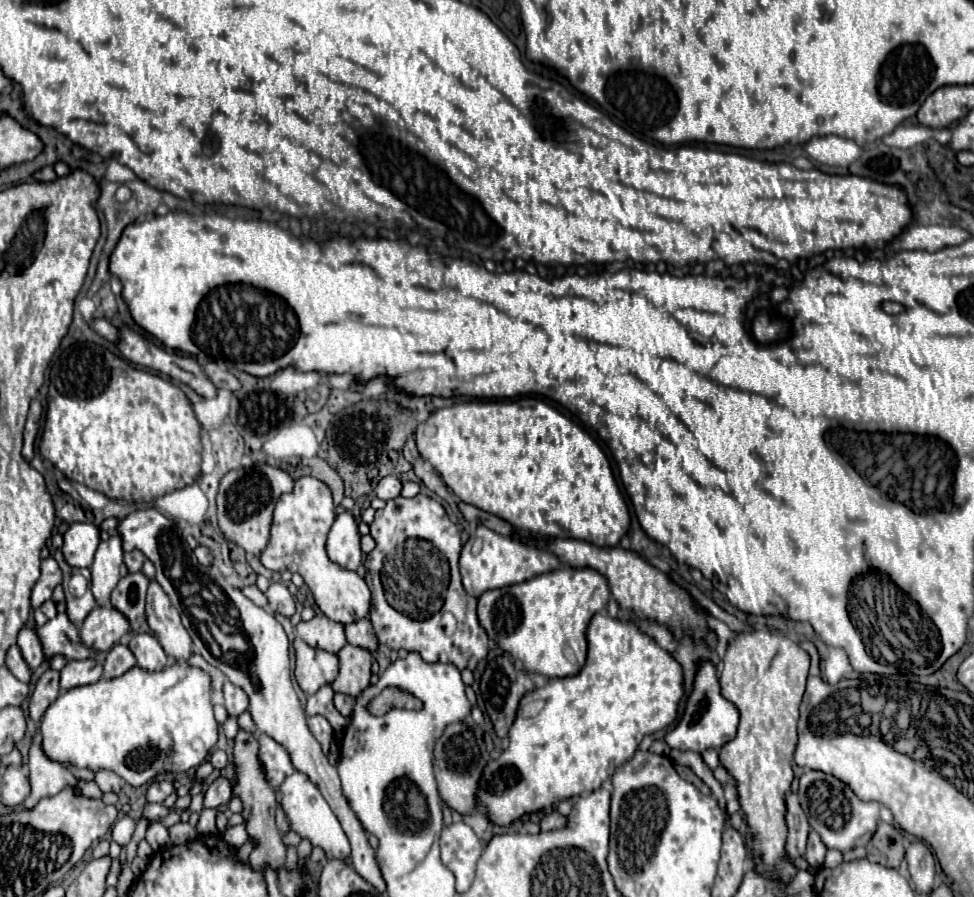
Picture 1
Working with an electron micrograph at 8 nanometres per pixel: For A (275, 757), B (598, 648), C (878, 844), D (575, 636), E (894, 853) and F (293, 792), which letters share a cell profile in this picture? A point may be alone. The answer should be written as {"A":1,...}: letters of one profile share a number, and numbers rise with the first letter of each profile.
{"A":1,"B":2,"C":3,"D":4,"E":3,"F":5}

